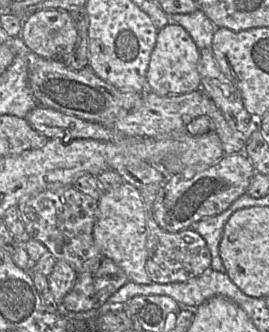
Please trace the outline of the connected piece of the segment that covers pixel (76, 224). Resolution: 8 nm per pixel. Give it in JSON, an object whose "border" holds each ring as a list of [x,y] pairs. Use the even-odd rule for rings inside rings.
{"border":[[[63,186],[23,196],[16,206],[29,237],[44,244],[56,260],[66,261],[77,273],[95,270],[104,258],[93,237],[98,201],[89,195]]]}

